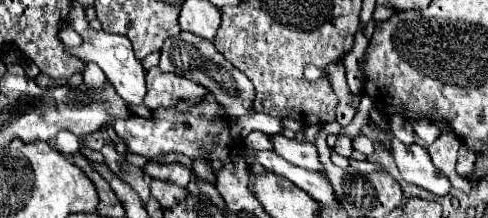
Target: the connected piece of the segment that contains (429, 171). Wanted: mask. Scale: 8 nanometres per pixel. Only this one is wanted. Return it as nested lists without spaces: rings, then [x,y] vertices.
[[[392,139],[392,155],[396,159],[398,171],[406,183],[418,185],[432,195],[450,195],[450,181],[430,163],[430,157],[426,155],[426,149],[416,145],[406,147],[404,143],[398,143],[398,139]]]

